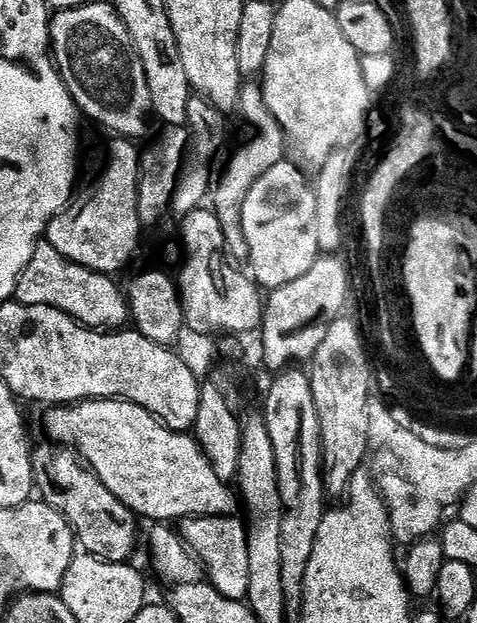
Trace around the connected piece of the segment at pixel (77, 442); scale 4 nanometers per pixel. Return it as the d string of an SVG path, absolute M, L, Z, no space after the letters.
M89 399L74 405L62 405L59 407L52 407L47 410L48 414L44 417L44 429L49 433L51 440L57 446L67 447L69 450L75 451L80 460L98 475L98 479L102 479L102 483L106 483L106 487L110 487L110 491L114 491L114 495L126 507L130 507L137 518L145 519L149 517L149 522L152 523L172 523L177 519L185 517L222 517L233 512L232 509L237 508L238 501L232 493L228 490L229 486L214 473L214 467L210 463L210 459L196 442L195 436L188 433L176 433L173 429L167 429L165 425L156 420L156 416L150 411L146 411L140 405L135 405L132 401L121 401L119 399Z

